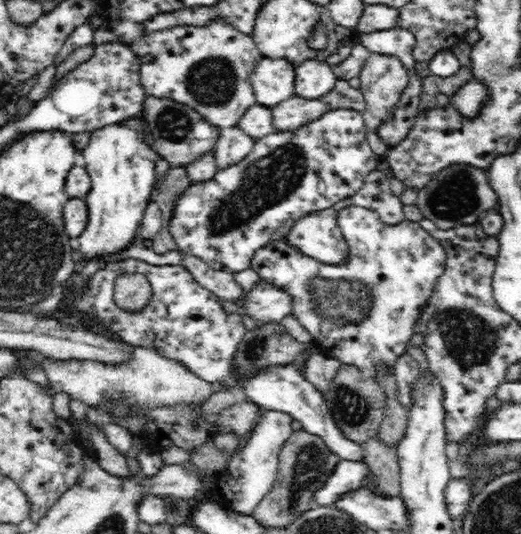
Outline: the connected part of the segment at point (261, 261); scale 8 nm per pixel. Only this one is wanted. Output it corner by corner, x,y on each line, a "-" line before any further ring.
357,205
343,208
336,220
348,246
345,261
336,265
322,263
282,239
269,241
256,249
249,262
250,268
261,280
270,282
292,296
292,301
289,302
292,304
291,312
322,347
315,352
340,362
340,365
356,367
374,378
394,375
393,367
402,355
408,354
410,337
418,332
423,309
430,304
439,277
445,272
446,250
420,227
418,221
404,219
396,225
384,224
377,213

